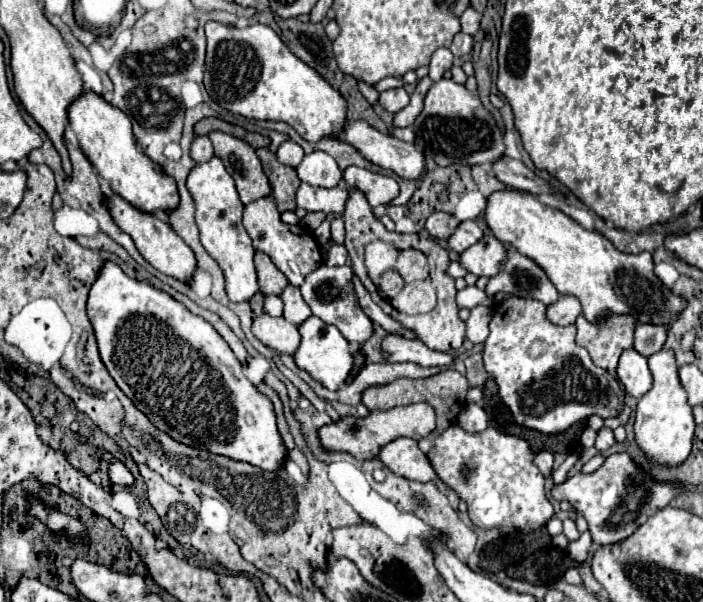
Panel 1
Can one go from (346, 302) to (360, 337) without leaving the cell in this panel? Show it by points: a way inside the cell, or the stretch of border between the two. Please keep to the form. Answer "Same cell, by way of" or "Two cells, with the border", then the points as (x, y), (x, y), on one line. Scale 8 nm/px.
Same cell, by way of (350, 319)

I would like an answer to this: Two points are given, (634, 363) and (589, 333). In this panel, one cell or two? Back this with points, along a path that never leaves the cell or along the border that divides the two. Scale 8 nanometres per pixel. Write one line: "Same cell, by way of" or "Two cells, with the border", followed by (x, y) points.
Two cells, with the border (615, 374), (622, 352), (633, 347)

